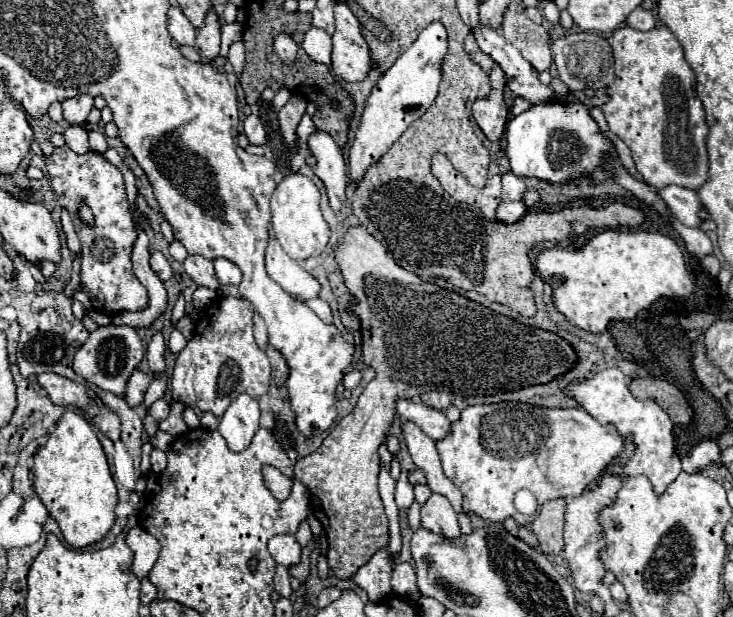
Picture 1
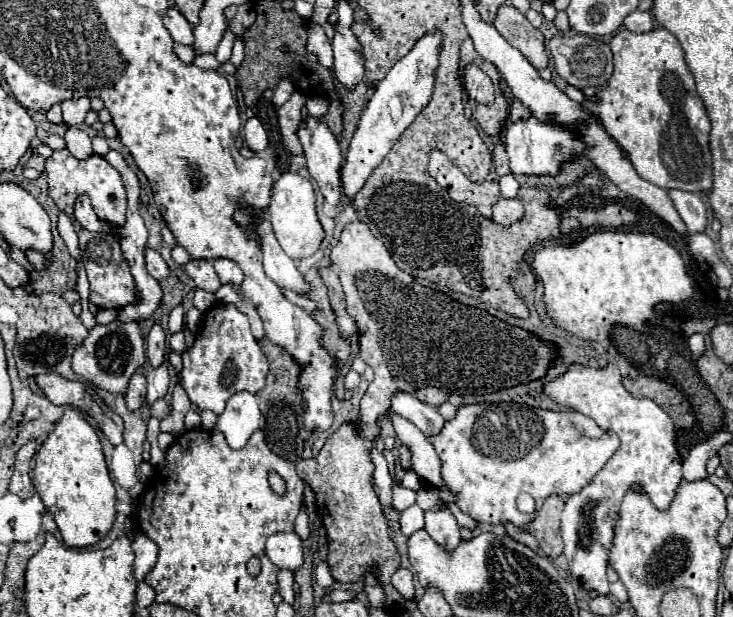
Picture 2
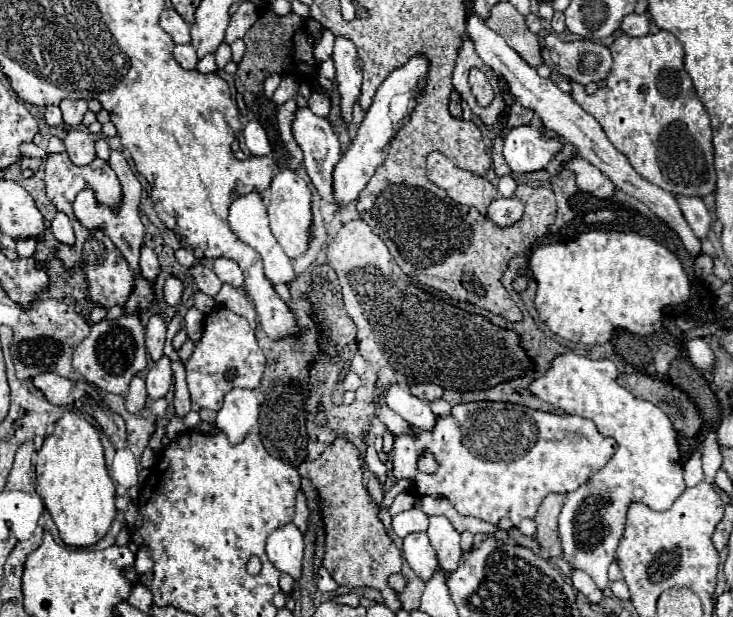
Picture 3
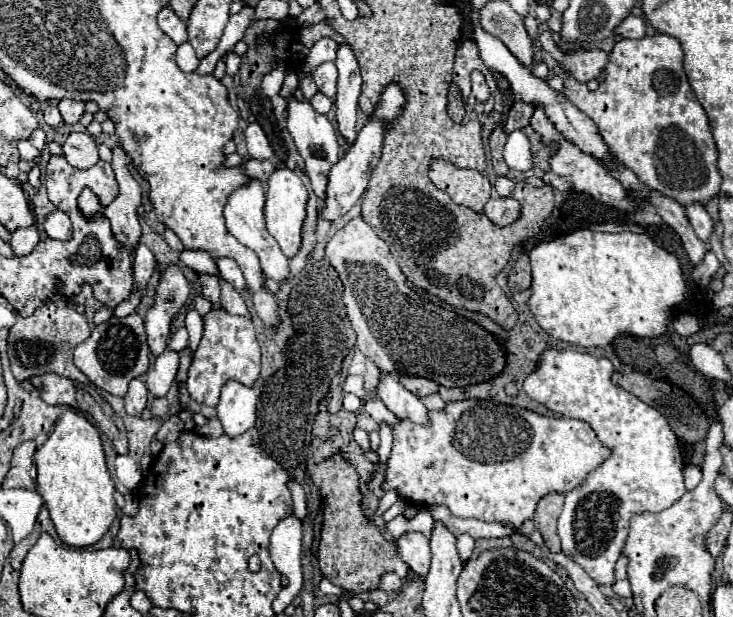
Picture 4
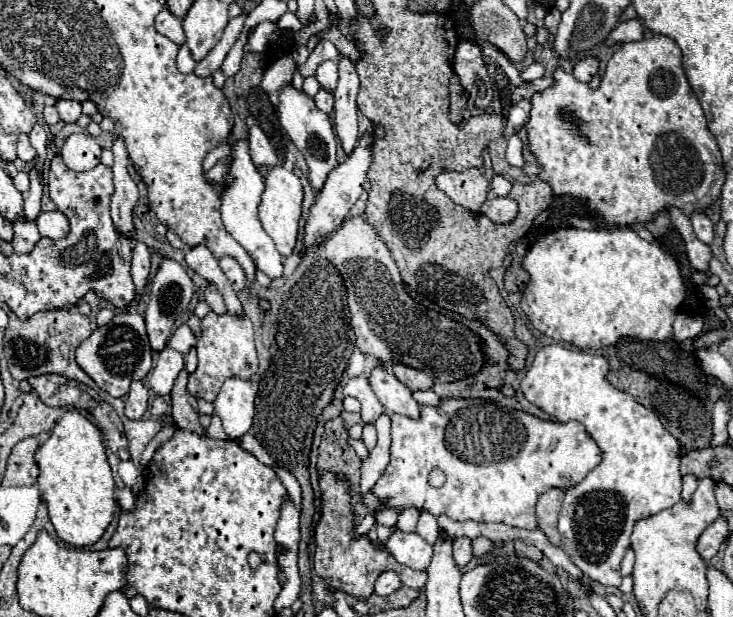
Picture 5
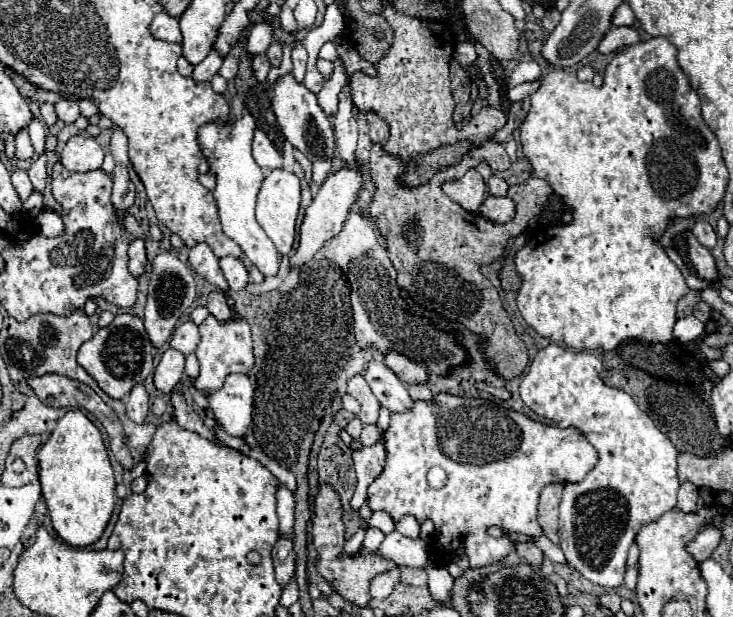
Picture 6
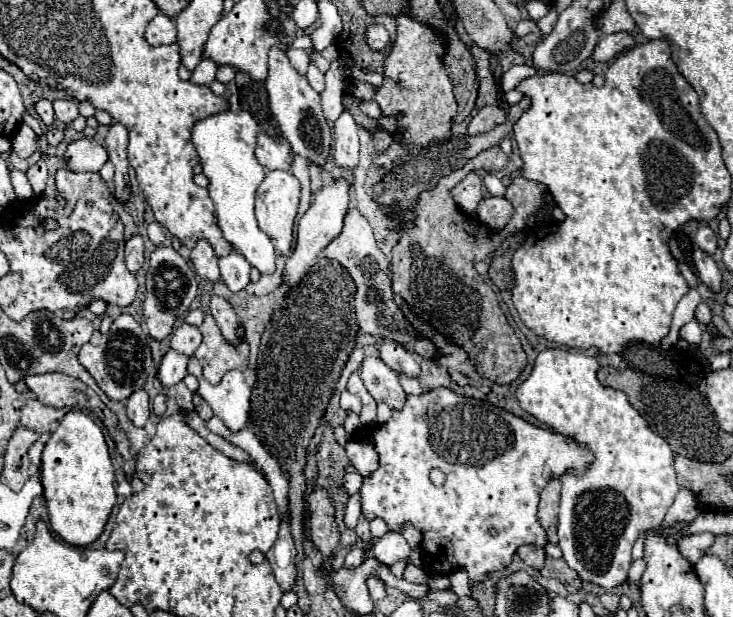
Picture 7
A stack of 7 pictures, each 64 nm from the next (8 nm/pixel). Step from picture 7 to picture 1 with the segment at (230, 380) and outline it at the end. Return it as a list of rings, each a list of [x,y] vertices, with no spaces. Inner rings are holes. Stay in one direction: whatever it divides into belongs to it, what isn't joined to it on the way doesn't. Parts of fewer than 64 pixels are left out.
[[[246,394],[238,396],[220,418],[218,432],[224,436],[232,452],[242,452],[250,446],[256,430],[260,426],[260,408],[256,398]]]

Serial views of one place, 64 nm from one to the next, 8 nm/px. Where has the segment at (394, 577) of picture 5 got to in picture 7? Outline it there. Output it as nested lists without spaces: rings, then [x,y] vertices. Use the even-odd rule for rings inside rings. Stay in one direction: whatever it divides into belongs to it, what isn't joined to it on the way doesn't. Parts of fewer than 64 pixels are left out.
[[[376,576],[368,578],[368,590],[370,590],[372,600],[382,600],[386,596],[386,584]]]

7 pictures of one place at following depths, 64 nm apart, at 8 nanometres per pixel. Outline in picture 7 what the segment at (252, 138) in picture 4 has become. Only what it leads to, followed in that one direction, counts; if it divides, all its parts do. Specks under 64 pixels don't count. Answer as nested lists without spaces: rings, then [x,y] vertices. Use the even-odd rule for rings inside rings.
[[[260,132],[258,134],[258,142],[256,142],[256,160],[260,162],[260,166],[264,166],[266,170],[288,170],[290,164],[286,162],[286,158],[290,156],[290,146],[284,142],[274,142],[268,134]]]

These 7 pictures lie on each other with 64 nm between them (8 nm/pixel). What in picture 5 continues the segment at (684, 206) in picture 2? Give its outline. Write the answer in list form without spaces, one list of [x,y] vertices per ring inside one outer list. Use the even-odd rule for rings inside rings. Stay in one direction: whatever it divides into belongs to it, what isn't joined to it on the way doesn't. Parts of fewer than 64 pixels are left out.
[[[692,212],[690,214],[690,222],[692,222],[692,228],[694,228],[698,240],[702,240],[704,244],[712,244],[714,224],[710,222],[710,218],[704,212]]]

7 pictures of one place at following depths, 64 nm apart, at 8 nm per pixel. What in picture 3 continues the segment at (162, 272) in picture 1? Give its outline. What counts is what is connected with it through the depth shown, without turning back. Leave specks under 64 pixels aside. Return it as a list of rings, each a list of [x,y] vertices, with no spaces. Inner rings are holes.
[[[142,248],[142,254],[140,254],[140,270],[144,274],[144,278],[148,280],[156,280],[156,276],[160,274],[160,262],[158,262],[158,256],[154,254],[152,248]]]

